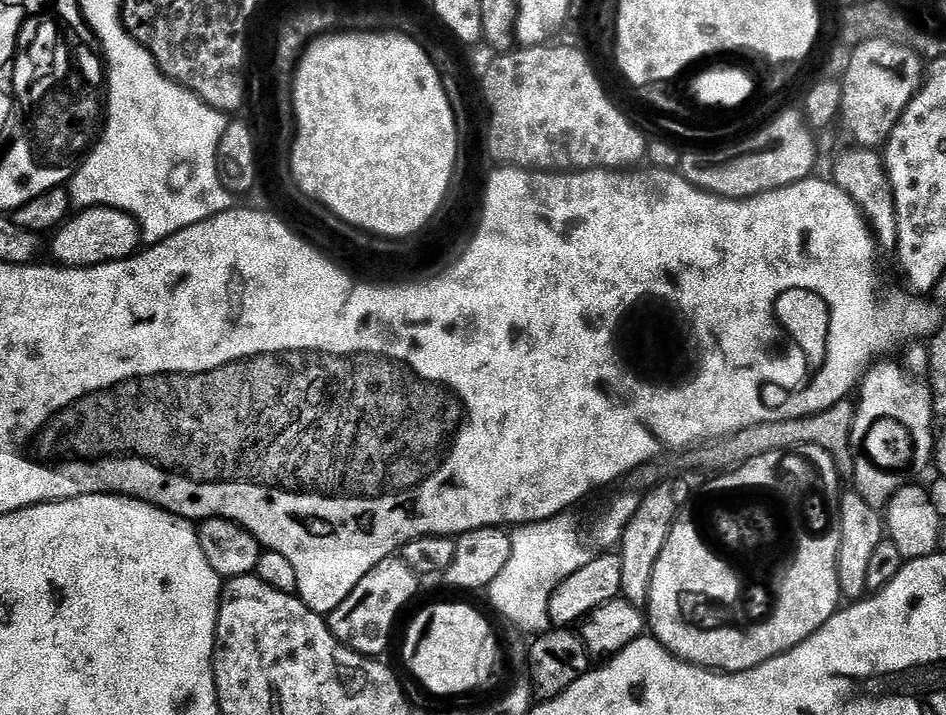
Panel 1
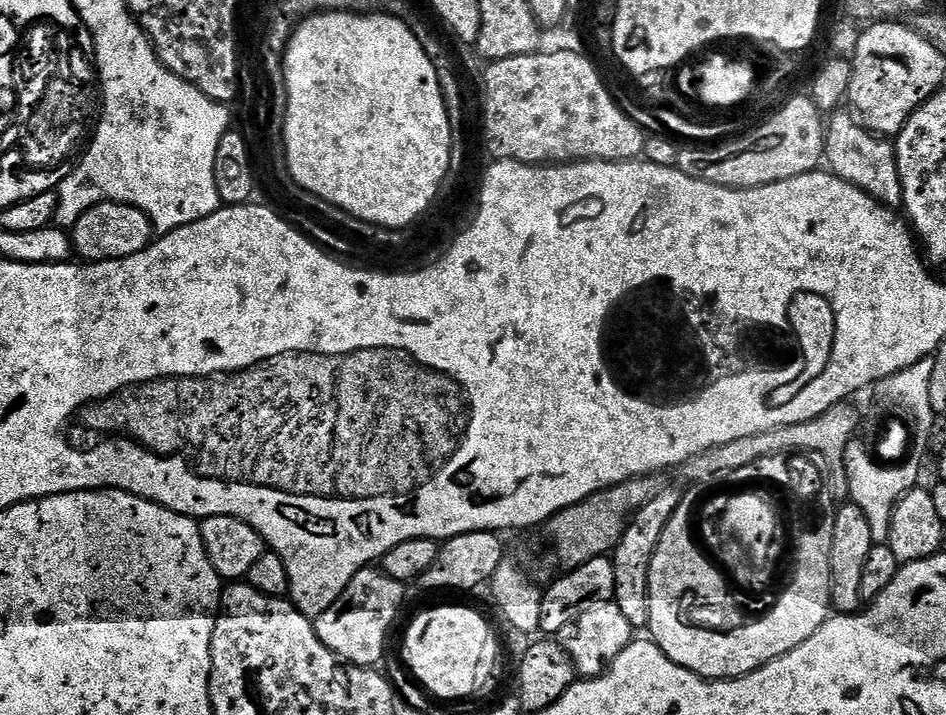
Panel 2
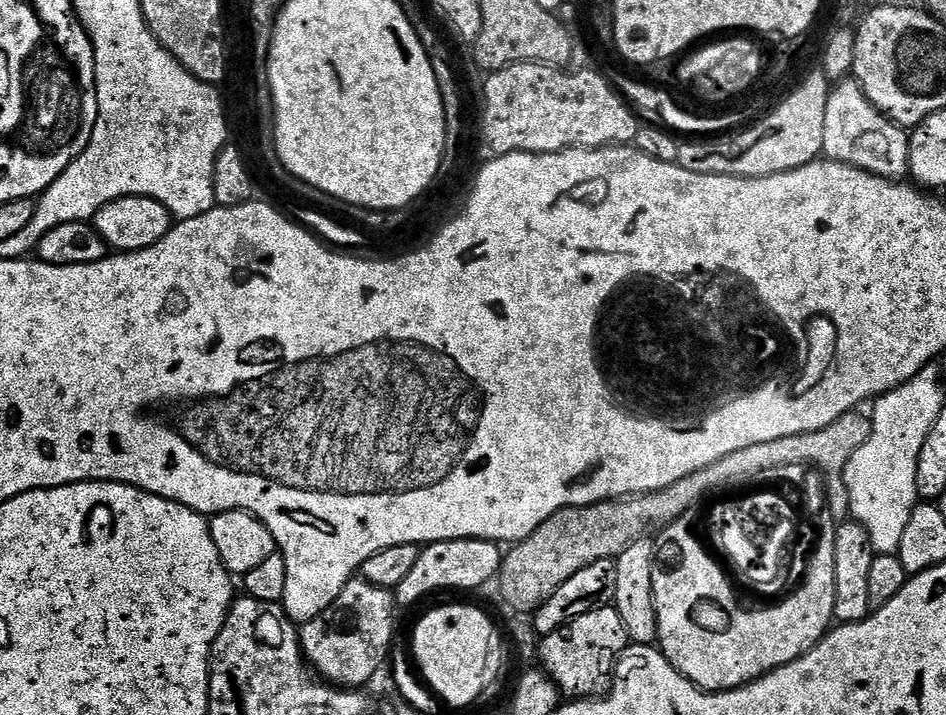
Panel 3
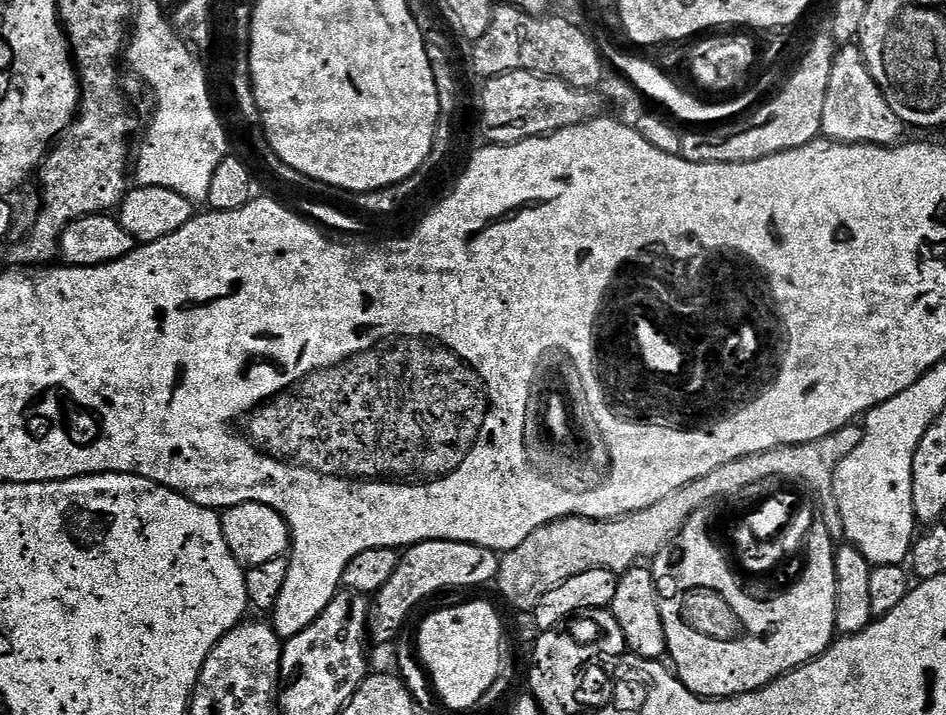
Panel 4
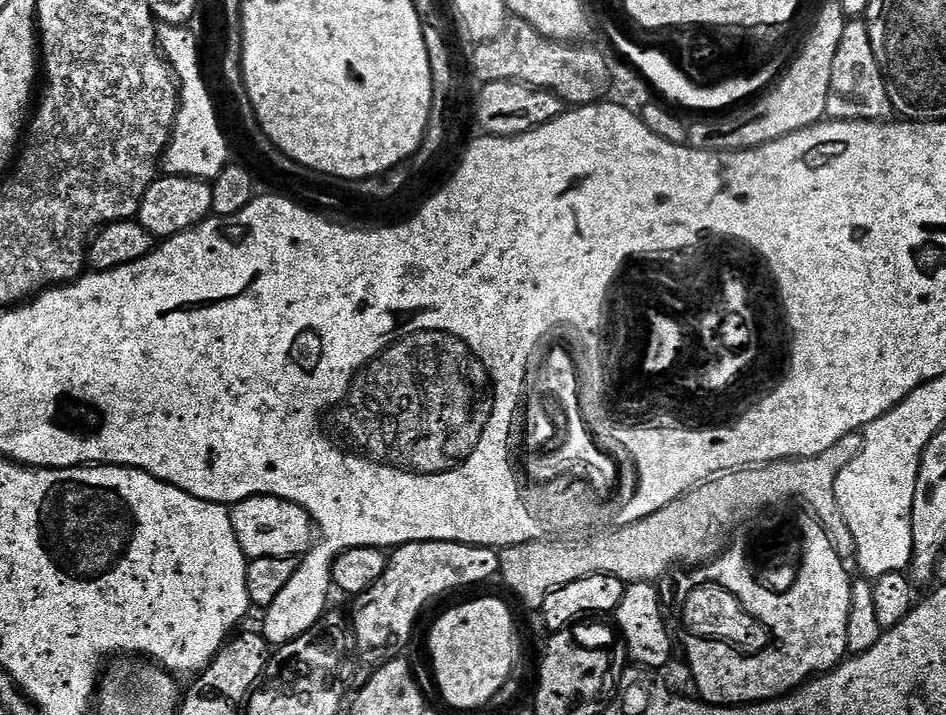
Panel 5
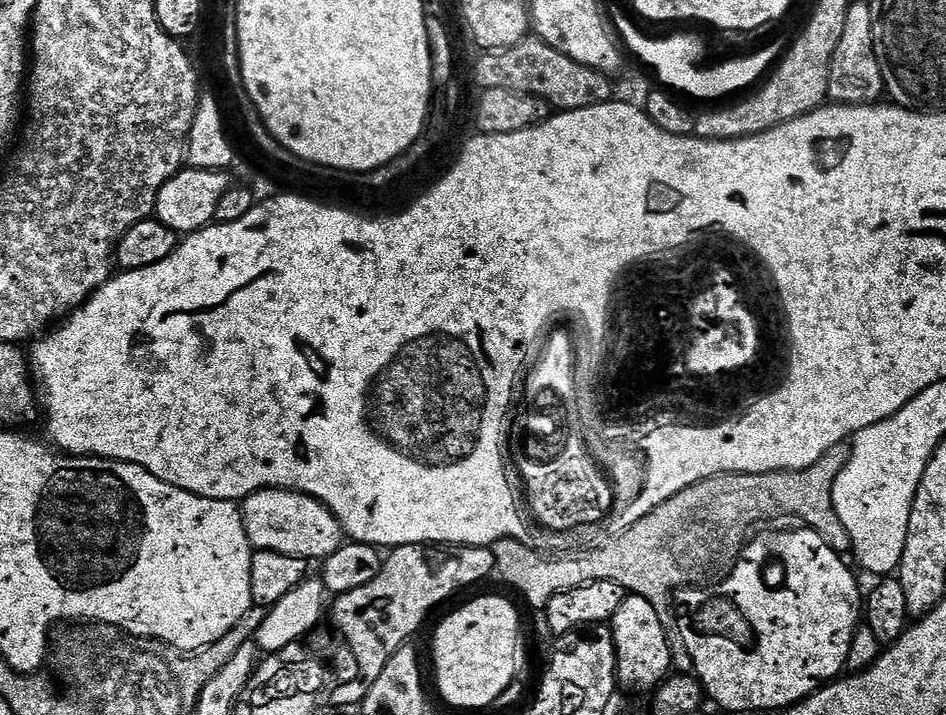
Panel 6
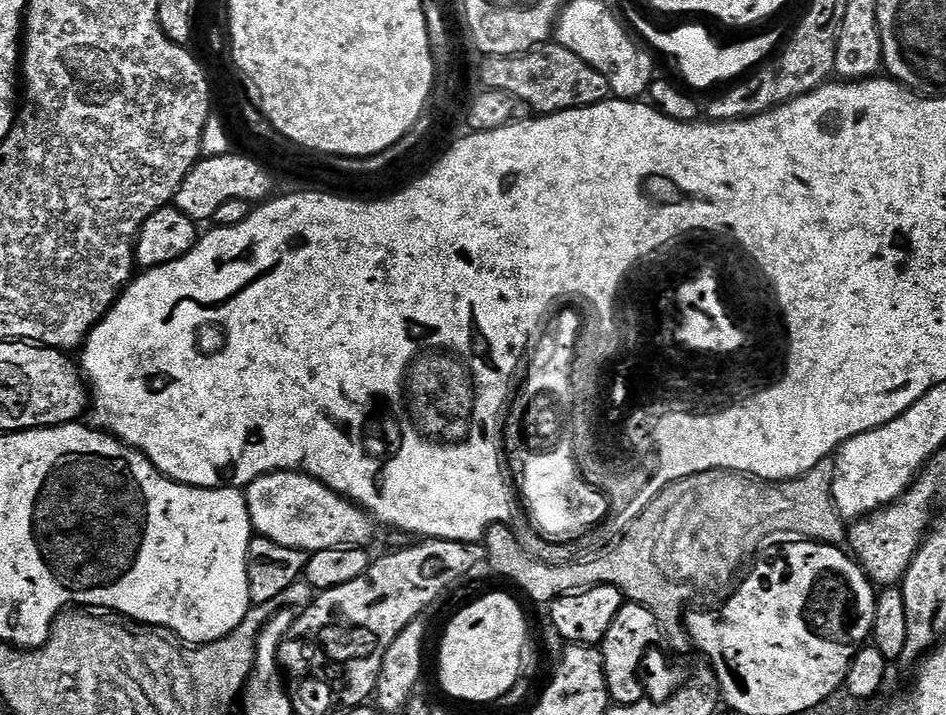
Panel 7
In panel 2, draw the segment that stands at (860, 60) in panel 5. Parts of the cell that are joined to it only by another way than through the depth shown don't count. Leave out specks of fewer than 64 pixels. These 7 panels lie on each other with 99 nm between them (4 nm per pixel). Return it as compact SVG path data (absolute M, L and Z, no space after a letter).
M844 111L831 113L826 124L824 154L827 167L832 175L850 182L855 188L861 188L872 199L879 200L893 210L899 209L903 205L904 195L898 174L895 145L885 137L871 132L869 128L861 126L851 111Z

